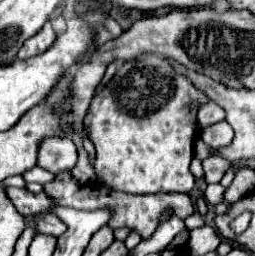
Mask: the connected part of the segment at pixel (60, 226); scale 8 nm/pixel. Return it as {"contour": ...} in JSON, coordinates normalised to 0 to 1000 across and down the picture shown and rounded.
{"contour":[[[204,832],[110,840],[110,848],[94,848],[94,871],[133,871],[141,879],[141,910],[212,918],[212,926],[235,926],[259,902],[259,879],[235,855],[220,855],[220,840],[204,840]]]}

